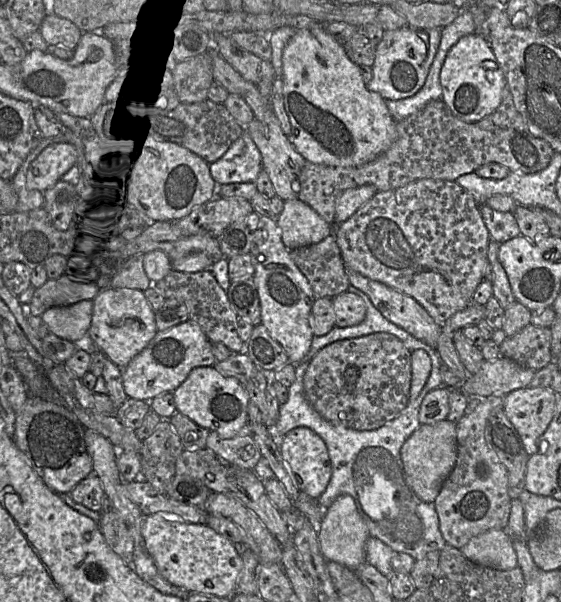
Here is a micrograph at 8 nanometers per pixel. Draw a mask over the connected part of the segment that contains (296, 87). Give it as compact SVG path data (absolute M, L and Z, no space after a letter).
M314 23L307 28L298 29L291 37L282 53L282 94L283 103L286 113L290 121L290 135L288 136L290 142L293 144L297 152L308 162L314 164L321 164L333 167L357 167L366 164L384 151L386 151L394 139L396 138L396 121L389 113L385 100L382 96L374 91L368 90L364 83L360 66L353 63L347 56L343 44L337 42L331 35L329 35L323 28L323 24Z

